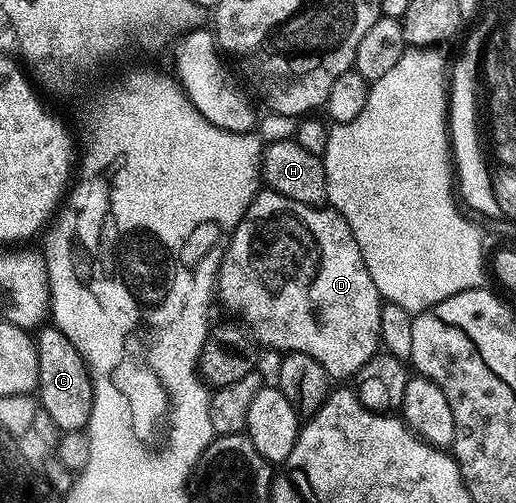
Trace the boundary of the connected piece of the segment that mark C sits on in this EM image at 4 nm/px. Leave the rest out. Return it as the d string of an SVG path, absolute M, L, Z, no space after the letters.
M46 324L37 331L38 384L36 398L41 409L46 410L59 431L78 432L90 421L94 403L94 385L90 379L90 369L82 353L53 324Z

